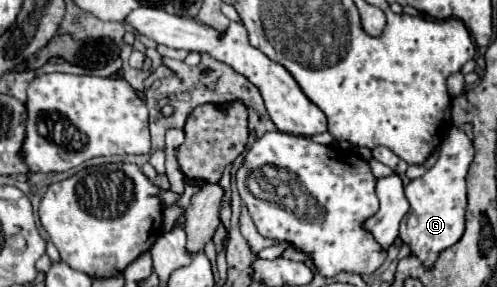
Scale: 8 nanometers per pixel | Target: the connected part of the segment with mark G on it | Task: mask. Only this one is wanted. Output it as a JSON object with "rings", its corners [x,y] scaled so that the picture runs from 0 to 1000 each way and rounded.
{"rings":[[[905,449],[889,498],[885,547],[869,589],[849,617],[829,624],[817,645],[817,686],[825,700],[825,735],[805,777],[805,833],[825,854],[829,882],[865,930],[881,882],[913,854],[934,812],[934,735],[938,735],[938,603],[954,554],[954,519],[946,484],[926,449]]]}

